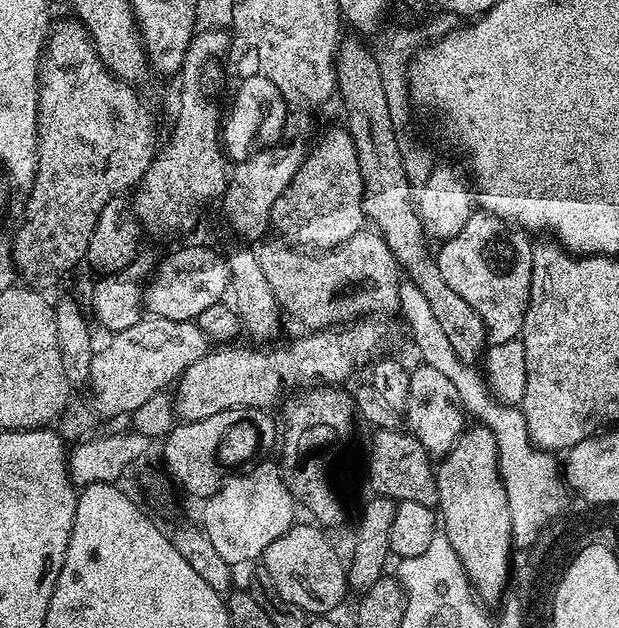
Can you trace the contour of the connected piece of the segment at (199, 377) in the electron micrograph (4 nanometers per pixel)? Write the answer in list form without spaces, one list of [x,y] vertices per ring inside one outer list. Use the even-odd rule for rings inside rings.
[[[362,319],[359,323],[348,324],[347,327],[327,325],[302,334],[306,335],[284,344],[283,347],[267,346],[270,347],[267,351],[234,347],[238,345],[222,345],[219,346],[222,347],[219,351],[207,351],[204,357],[200,357],[200,361],[196,361],[196,365],[188,365],[182,378],[177,380],[177,418],[191,423],[204,417],[212,417],[215,413],[224,413],[224,409],[270,409],[278,398],[283,398],[282,390],[285,387],[305,389],[317,383],[345,384],[345,379],[353,373],[354,367],[362,367],[366,362],[369,364],[379,354],[377,351],[385,345],[386,338],[390,335],[390,327],[386,323],[377,323],[374,319]]]

